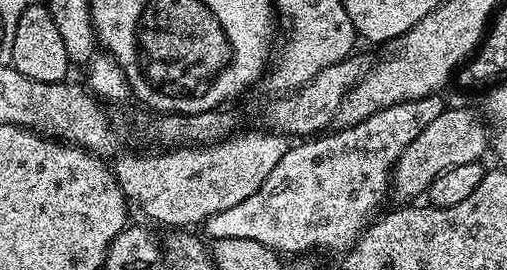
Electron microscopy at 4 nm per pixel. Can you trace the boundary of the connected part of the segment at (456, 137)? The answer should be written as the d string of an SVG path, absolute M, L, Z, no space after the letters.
M447 107L435 118L400 154L392 173L392 192L402 202L414 202L418 195L425 193L430 183L441 172L448 171L452 166L464 166L468 162L476 162L488 152L488 128L481 119L477 120L466 108Z

